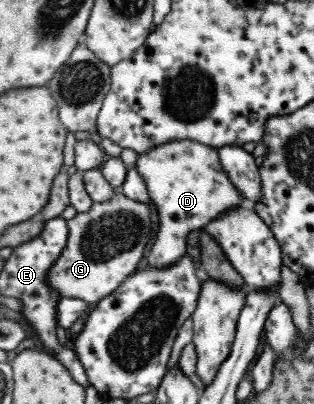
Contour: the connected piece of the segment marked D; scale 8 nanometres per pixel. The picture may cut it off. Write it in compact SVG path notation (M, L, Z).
M174 140L139 154L138 173L149 187L159 219L157 237L147 256L152 267L168 267L176 263L186 249L184 237L192 229L202 229L226 211L247 205L240 192L230 183L218 165L216 148L191 140Z

